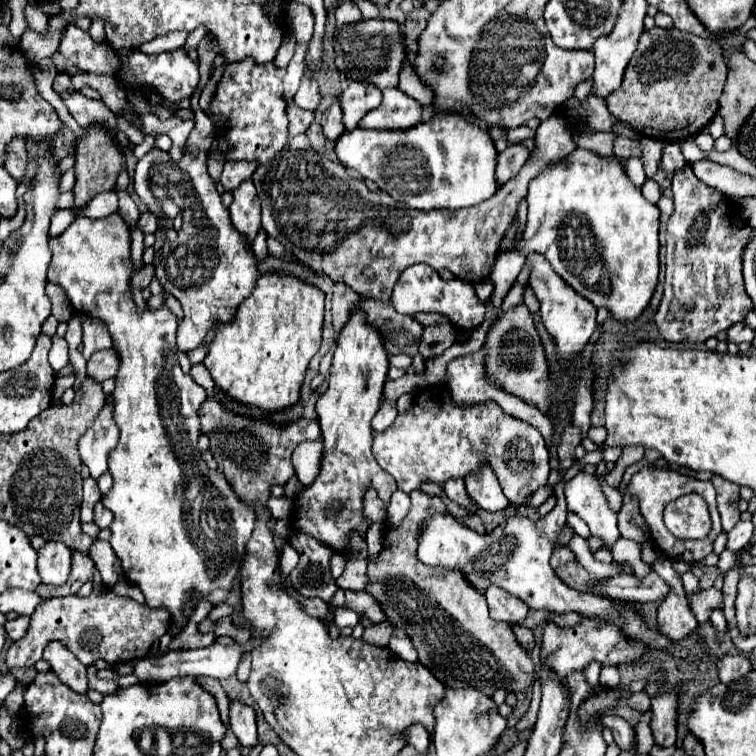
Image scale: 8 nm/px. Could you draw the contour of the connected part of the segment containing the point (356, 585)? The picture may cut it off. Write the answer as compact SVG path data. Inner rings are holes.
M350 560L346 564L344 574L336 580L340 588L350 588L350 590L364 590L366 586L366 562L364 560Z

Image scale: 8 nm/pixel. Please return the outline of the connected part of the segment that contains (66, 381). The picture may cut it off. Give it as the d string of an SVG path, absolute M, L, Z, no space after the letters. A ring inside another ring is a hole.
M74 372L68 374L68 376L60 376L60 378L56 378L56 390L54 390L54 396L60 398L62 392L74 384L74 380L76 380L76 374L74 374Z

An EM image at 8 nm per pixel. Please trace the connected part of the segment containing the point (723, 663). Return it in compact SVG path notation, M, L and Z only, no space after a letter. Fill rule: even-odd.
M738 654L738 656L724 656L724 658L720 658L716 662L716 666L718 666L720 682L724 682L724 684L730 684L730 682L734 682L734 680L738 680L738 678L742 678L742 676L752 672L750 660L746 656L742 656L742 654Z

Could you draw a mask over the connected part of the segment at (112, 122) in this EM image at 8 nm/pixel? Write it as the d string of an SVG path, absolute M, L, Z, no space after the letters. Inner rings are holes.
M62 92L62 100L82 128L88 128L92 124L104 124L116 134L116 114L108 110L102 100L86 98L80 92Z

